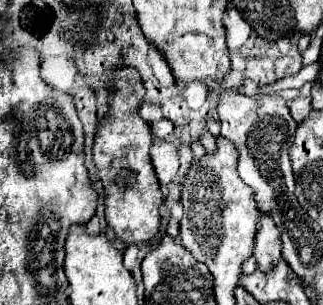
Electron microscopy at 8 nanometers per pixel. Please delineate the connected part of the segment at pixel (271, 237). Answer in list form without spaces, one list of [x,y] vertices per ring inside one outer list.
[[[269,214],[261,216],[259,222],[261,224],[259,224],[259,230],[255,236],[253,256],[257,258],[259,270],[269,270],[269,266],[273,266],[273,262],[277,262],[277,258],[281,258],[281,232]]]

